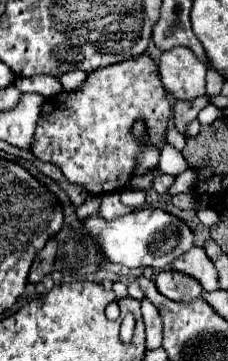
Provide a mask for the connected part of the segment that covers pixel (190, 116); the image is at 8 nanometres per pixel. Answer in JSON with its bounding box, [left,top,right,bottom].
[174,96,208,138]

